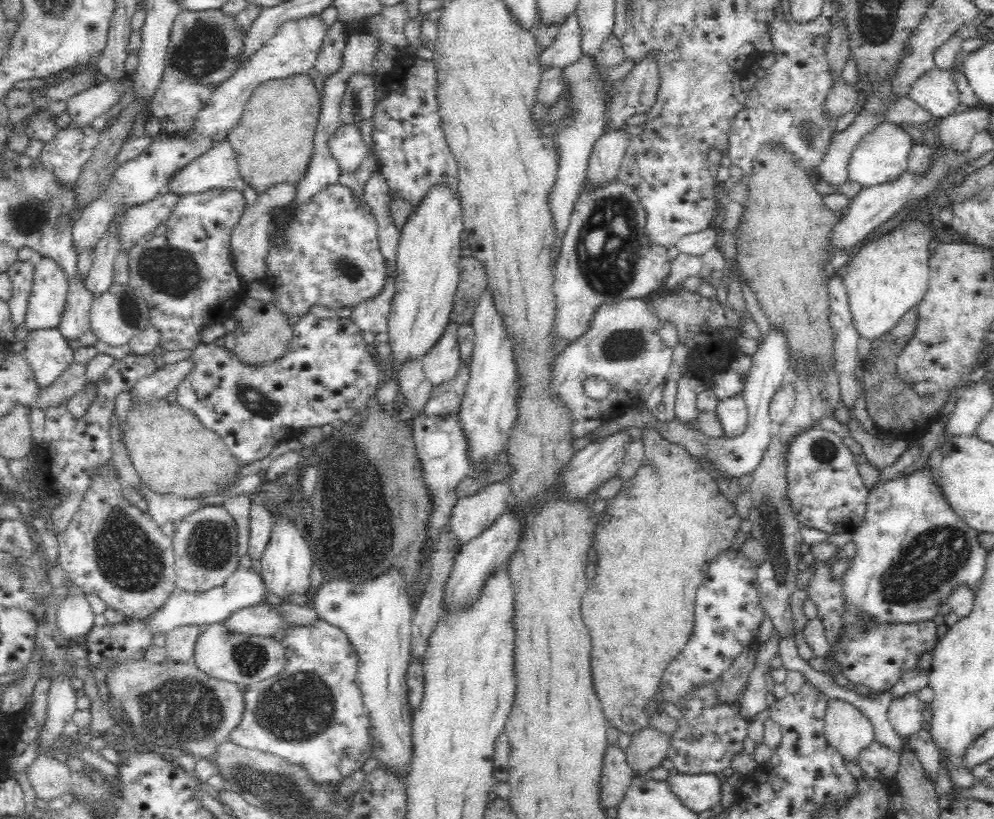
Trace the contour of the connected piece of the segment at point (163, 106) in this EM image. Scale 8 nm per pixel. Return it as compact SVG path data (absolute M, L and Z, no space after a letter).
M181 9L177 14L171 28L171 35L165 56L165 70L160 85L153 94L149 104L150 116L159 119L161 130L168 135L176 135L182 130L188 130L200 110L207 106L211 94L219 85L231 78L240 67L238 54L242 50L242 40L245 35L240 35L234 27L234 16L226 16L218 9L203 11L189 11Z

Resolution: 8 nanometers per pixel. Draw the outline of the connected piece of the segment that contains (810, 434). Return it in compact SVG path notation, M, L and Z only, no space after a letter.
M820 426L808 429L791 442L787 452L787 493L798 524L829 535L842 534L842 532L852 534L862 524L867 511L869 489L858 473L856 467L858 461L859 459L844 445L840 436Z

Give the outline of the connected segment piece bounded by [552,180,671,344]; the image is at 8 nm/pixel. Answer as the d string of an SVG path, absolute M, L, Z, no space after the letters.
M614 180L607 188L583 186L554 270L555 338L572 344L590 328L600 305L613 305L659 290L670 274L667 250L652 248L645 236L647 213L632 187Z

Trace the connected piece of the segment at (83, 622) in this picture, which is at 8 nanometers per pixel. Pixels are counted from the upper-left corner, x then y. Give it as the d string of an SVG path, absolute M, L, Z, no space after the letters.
M83 594L69 595L57 610L57 626L66 639L88 635L94 626L95 613Z

